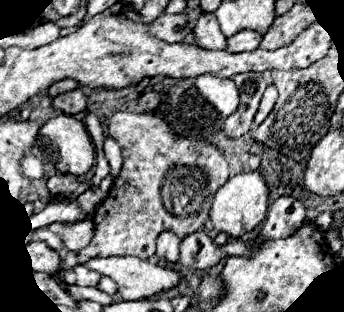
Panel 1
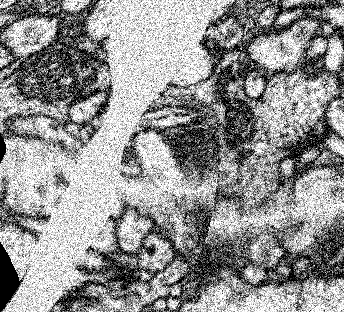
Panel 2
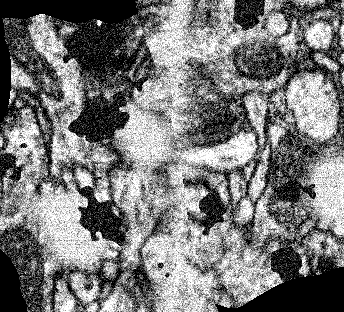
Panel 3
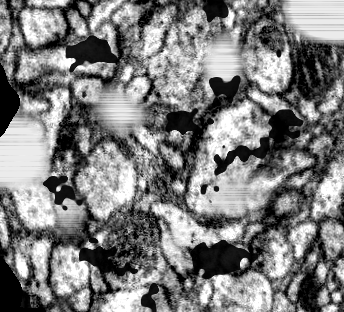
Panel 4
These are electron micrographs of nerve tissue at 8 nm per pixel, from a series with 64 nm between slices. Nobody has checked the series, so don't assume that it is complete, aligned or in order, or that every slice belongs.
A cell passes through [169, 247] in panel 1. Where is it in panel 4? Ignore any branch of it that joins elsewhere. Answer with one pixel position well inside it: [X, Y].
[137, 89]

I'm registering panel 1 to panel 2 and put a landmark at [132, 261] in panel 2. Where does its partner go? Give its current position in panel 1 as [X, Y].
[198, 11]

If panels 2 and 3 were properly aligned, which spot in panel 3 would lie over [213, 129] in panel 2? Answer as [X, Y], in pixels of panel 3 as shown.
[236, 103]

